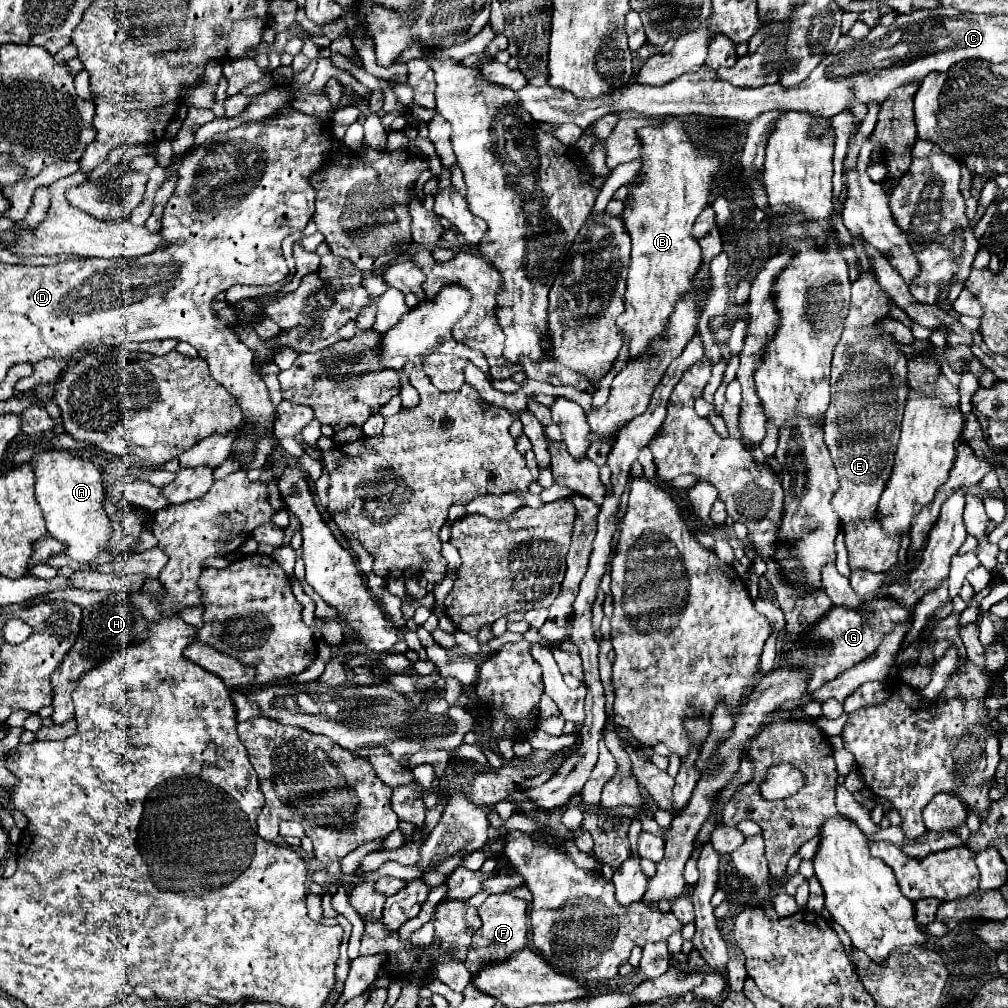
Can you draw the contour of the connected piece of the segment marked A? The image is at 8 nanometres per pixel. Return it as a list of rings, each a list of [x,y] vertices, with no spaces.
[[[64,449],[38,451],[28,463],[36,475],[36,501],[44,511],[48,533],[64,543],[68,557],[90,563],[112,537],[112,527],[102,507],[104,487],[100,471],[90,459]]]

